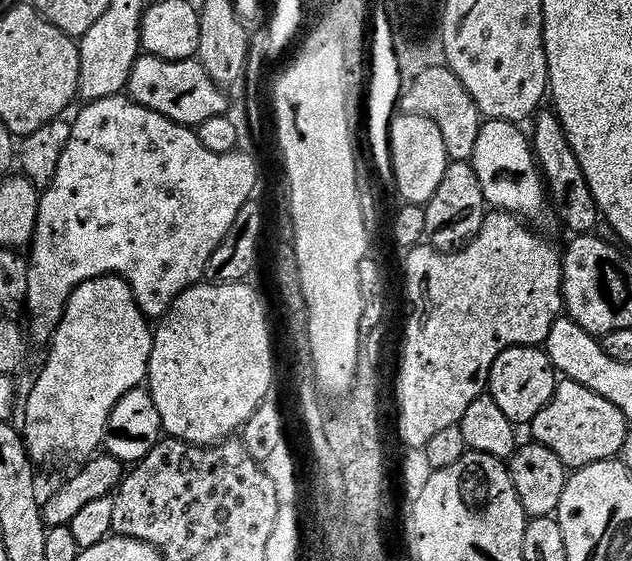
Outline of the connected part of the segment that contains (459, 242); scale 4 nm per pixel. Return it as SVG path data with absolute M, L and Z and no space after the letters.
M451 162L437 192L433 192L433 200L429 200L425 207L426 241L435 250L462 250L474 240L477 232L481 232L481 224L485 224L488 213L485 192L481 192L481 180L477 180L477 172L470 162Z

